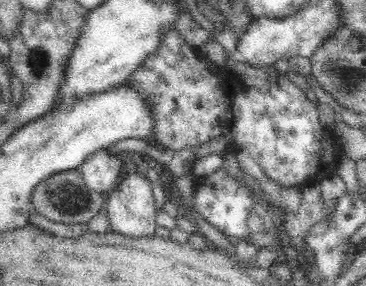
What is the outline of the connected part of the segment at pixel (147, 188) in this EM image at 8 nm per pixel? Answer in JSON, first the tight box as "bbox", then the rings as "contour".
{"bbox":[105,165,158,239],"contour":[[[139,165],[122,179],[117,185],[117,189],[106,194],[105,211],[107,211],[107,219],[109,219],[109,230],[119,236],[133,239],[155,236],[158,225],[155,219],[157,207],[152,194],[153,183],[145,176],[144,169]]]}

